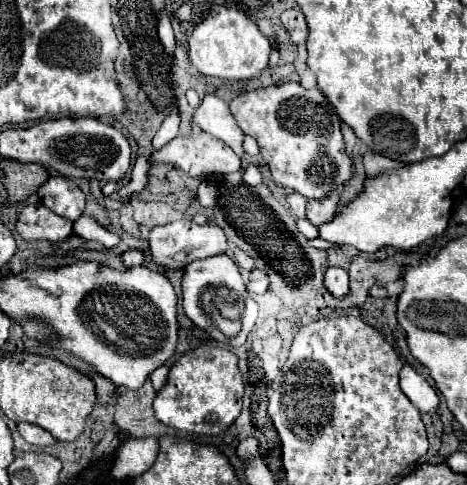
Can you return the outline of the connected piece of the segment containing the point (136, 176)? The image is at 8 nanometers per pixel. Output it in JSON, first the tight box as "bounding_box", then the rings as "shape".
{"bounding_box":[119,155,150,197],"shape":[[[144,155],[144,157],[138,157],[138,159],[136,159],[136,165],[134,165],[134,169],[132,169],[130,185],[126,185],[119,191],[121,196],[127,197],[130,193],[142,191],[142,189],[148,185],[148,157],[150,157],[150,155]]]}

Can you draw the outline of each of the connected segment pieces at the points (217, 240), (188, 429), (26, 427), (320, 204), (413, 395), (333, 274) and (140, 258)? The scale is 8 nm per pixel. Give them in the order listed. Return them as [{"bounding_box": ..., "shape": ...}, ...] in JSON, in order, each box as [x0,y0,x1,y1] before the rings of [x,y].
[{"bounding_box":[148,221,226,269],"shape":[[[174,221],[174,223],[162,225],[162,227],[154,227],[150,231],[148,241],[150,241],[150,253],[152,253],[154,261],[164,267],[178,267],[180,269],[190,261],[226,253],[224,229],[218,225],[212,225],[212,223],[206,223],[200,227],[194,221]]]},{"bounding_box":[154,347,244,435],"shape":[[[198,347],[186,353],[170,369],[168,385],[154,399],[156,419],[166,427],[192,435],[222,435],[240,415],[244,381],[238,371],[238,357],[230,349]]]},{"bounding_box":[18,423,58,447],"shape":[[[18,423],[18,431],[28,443],[38,445],[38,447],[52,447],[58,443],[58,439],[54,439],[46,429],[32,423]]]},{"bounding_box":[306,191,338,227],"shape":[[[332,191],[324,201],[308,201],[306,205],[306,217],[314,227],[320,227],[322,223],[332,221],[332,217],[338,213],[338,193]]]},{"bounding_box":[400,365,440,417],"shape":[[[404,365],[404,369],[400,371],[400,387],[422,415],[430,415],[430,417],[436,415],[436,409],[440,403],[436,391],[430,387],[430,383],[424,377],[420,377],[408,365]]]},{"bounding_box":[324,267,348,297],"shape":[[[330,267],[324,275],[324,287],[334,297],[344,297],[348,293],[348,273],[340,267]]]},{"bounding_box":[124,249,146,267],"shape":[[[130,249],[124,253],[124,265],[126,267],[136,267],[136,265],[144,265],[146,261],[146,253],[140,249]]]}]

